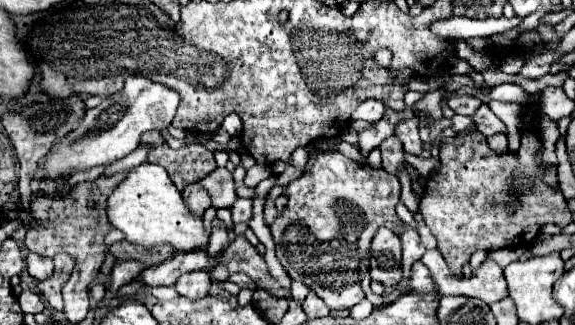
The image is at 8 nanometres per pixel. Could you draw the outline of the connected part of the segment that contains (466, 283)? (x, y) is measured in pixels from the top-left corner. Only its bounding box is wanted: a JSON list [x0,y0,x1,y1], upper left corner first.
[421,250,509,304]

